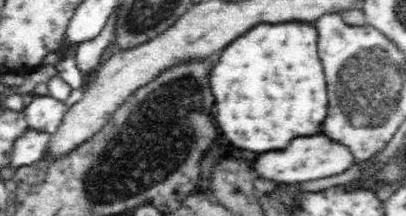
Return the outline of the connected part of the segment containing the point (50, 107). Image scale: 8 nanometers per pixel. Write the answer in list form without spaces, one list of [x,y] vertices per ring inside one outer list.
[[[36,96],[22,112],[28,129],[53,134],[62,123],[67,108],[52,96]]]

